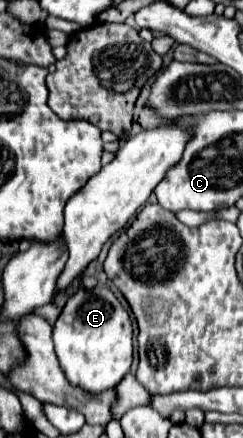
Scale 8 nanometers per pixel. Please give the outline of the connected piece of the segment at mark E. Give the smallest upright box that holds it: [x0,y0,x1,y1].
[53,286,133,392]

